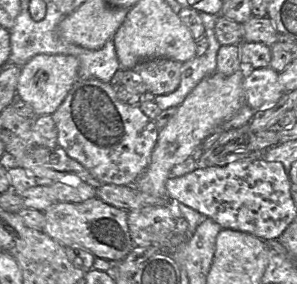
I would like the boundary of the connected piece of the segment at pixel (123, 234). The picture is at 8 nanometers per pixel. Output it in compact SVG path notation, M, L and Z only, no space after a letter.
M98 198L81 203L54 203L43 213L45 216L45 226L42 231L66 248L80 247L88 250L95 257L115 264L121 262L135 247L128 228L128 212L113 207Z

